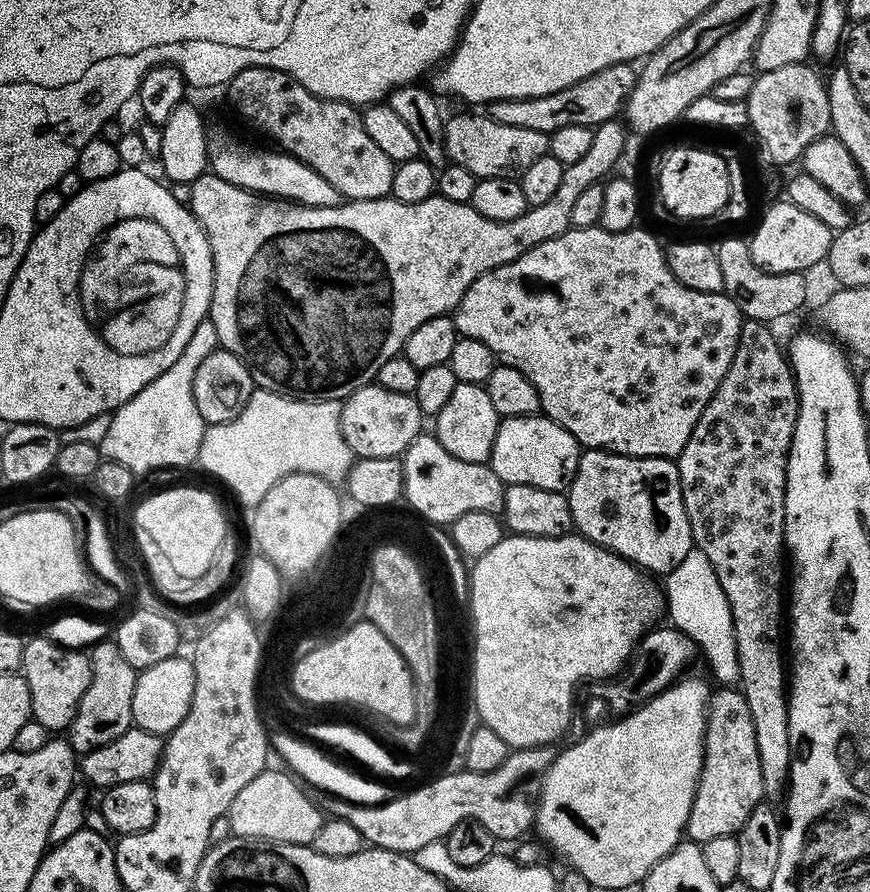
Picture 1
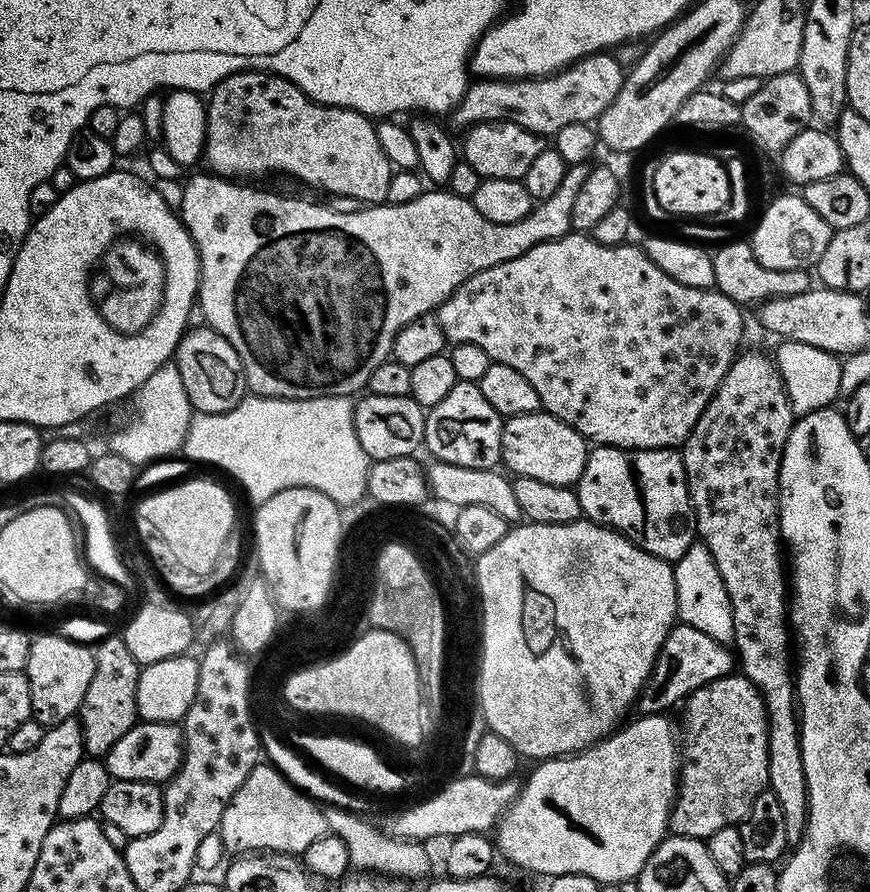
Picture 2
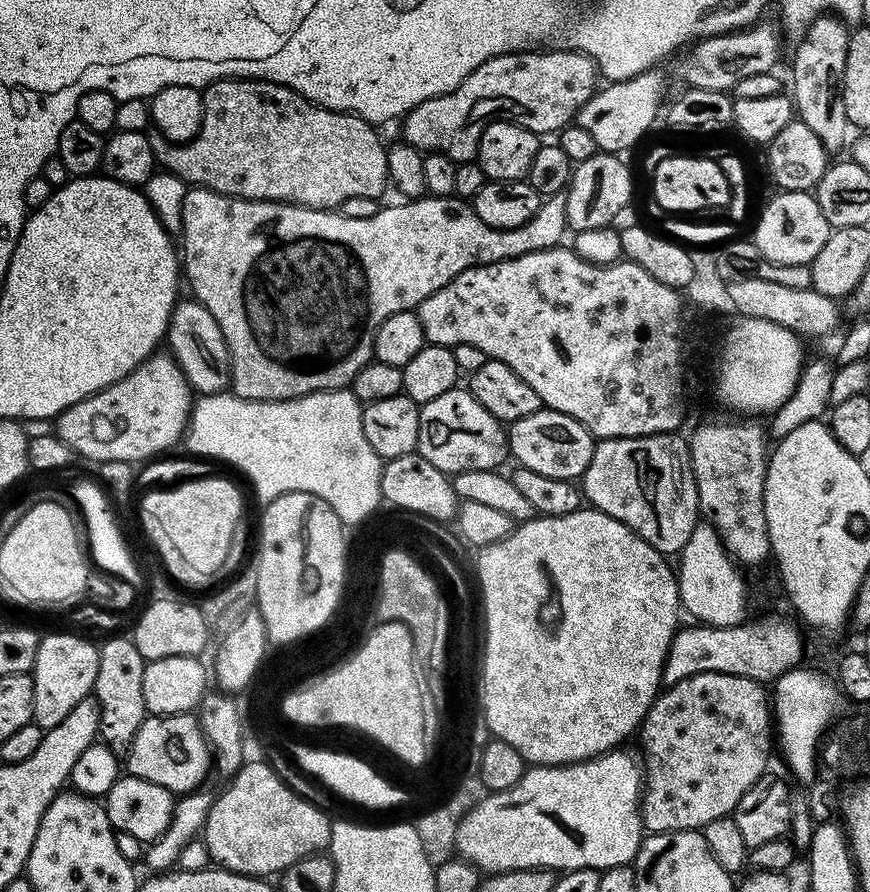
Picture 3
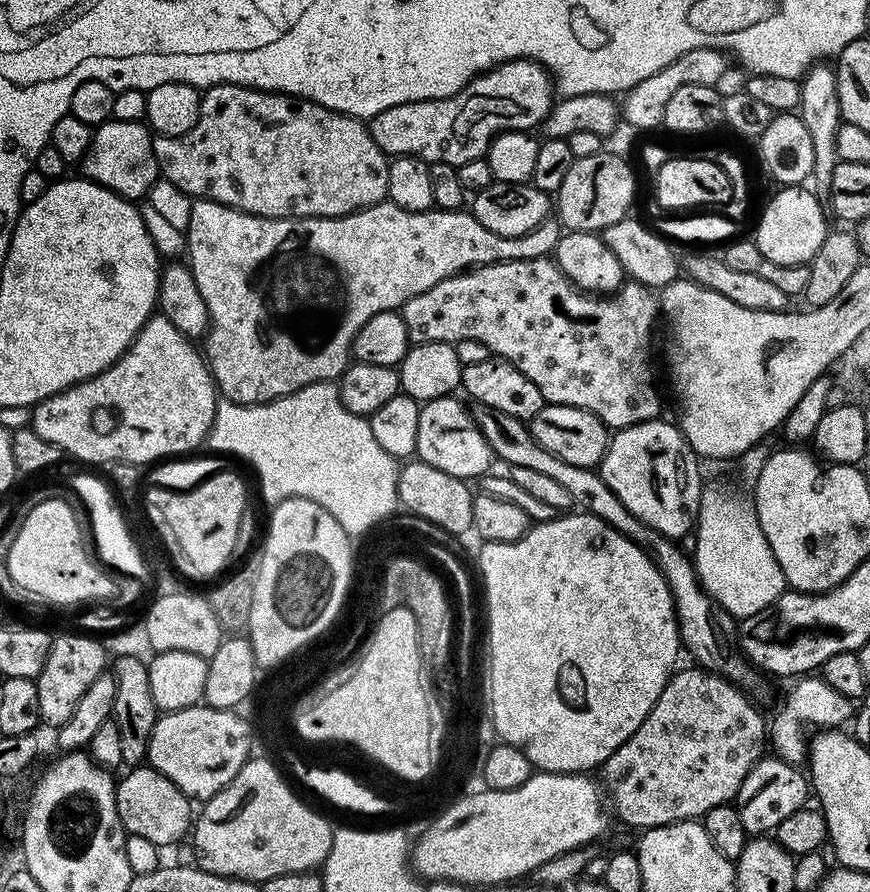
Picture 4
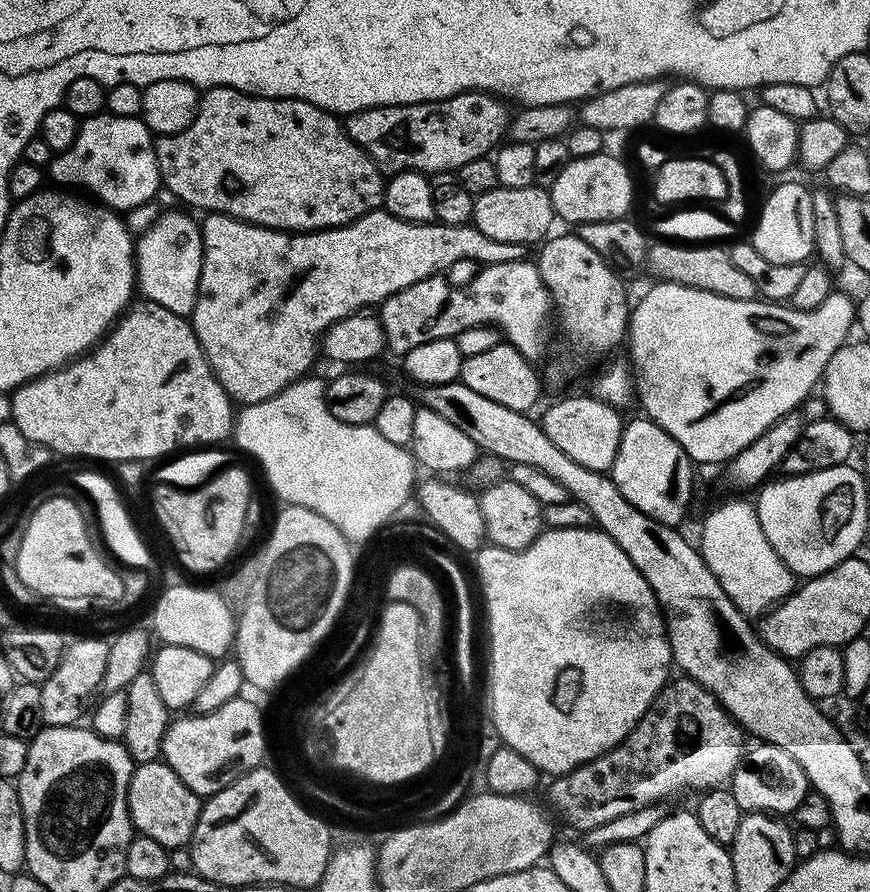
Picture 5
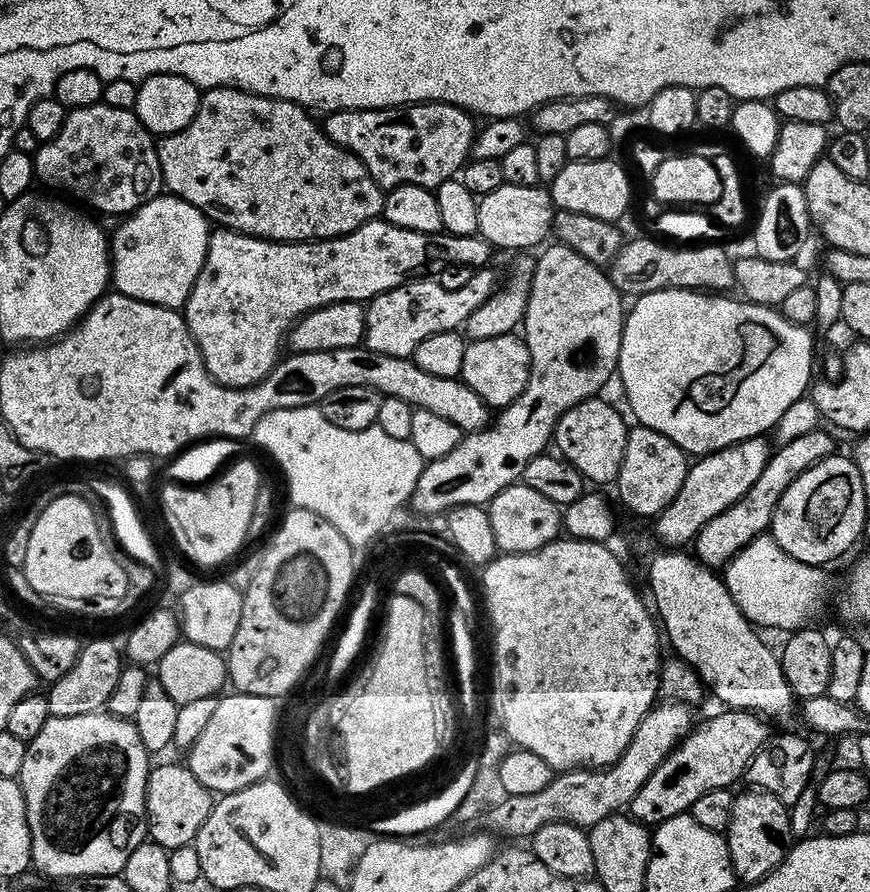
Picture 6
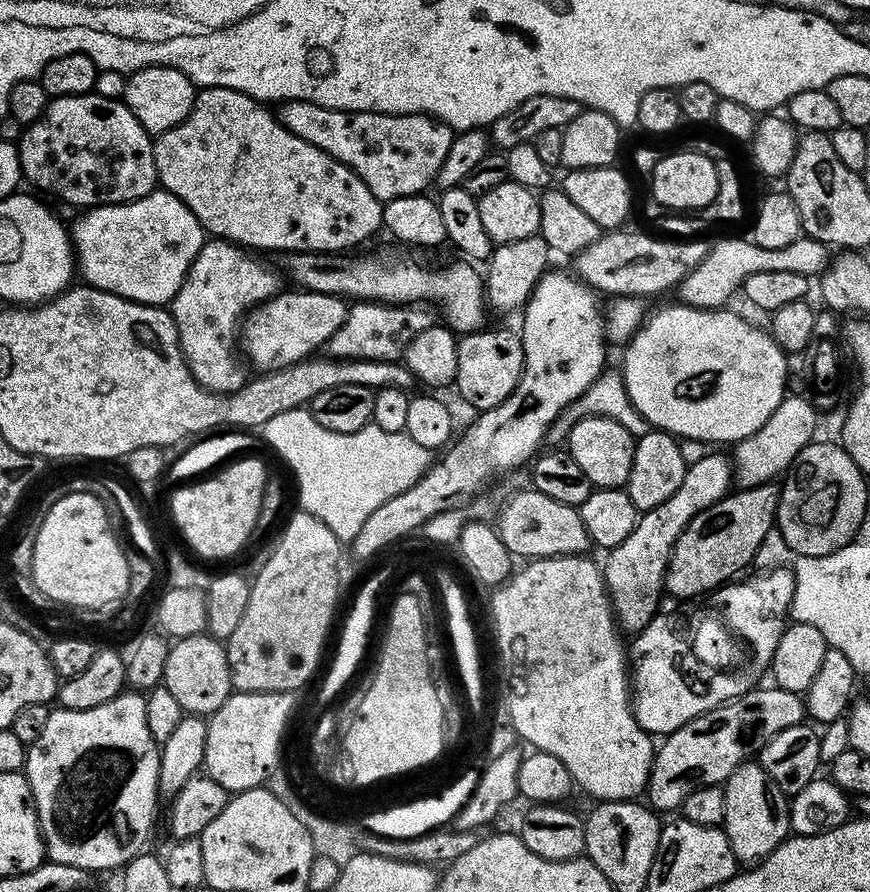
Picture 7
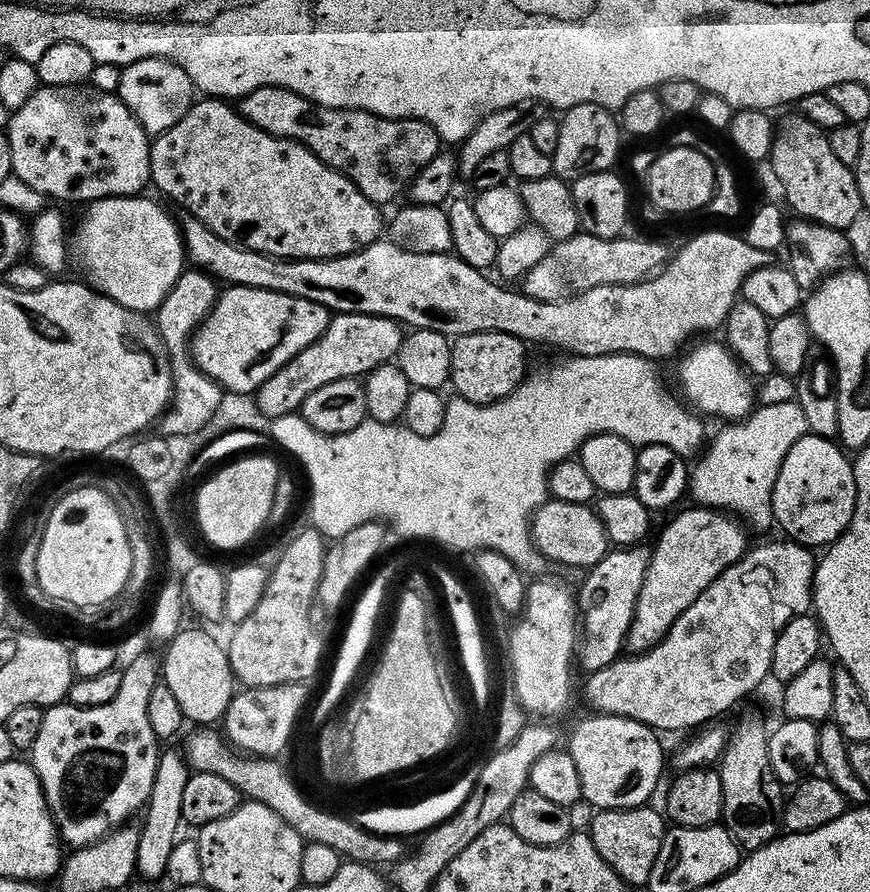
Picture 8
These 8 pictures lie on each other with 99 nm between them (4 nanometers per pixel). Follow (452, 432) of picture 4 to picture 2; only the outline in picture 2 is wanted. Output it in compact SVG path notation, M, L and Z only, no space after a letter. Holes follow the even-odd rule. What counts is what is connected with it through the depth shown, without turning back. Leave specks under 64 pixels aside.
M457 380L454 390L438 402L438 406L427 409L424 418L423 447L428 448L433 461L450 462L454 466L467 468L495 469L501 463L502 430L504 420L486 402L479 383L471 380Z

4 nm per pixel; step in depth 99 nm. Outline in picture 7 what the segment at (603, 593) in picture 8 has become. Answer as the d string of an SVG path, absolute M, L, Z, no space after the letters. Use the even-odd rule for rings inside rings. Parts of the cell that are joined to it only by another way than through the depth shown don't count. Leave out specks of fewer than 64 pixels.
M708 454L696 462L694 460L674 494L653 510L641 513L625 542L607 551L606 562L602 564L604 584L613 615L625 633L641 632L657 615L660 598L664 596L664 576L669 556L682 530L702 510L729 495L733 480L733 465L727 457Z

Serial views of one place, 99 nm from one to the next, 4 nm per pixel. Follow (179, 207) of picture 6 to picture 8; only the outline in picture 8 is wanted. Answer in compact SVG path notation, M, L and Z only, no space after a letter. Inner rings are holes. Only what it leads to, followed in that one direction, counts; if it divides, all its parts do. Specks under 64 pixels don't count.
M111 196L89 201L85 212L73 232L70 232L70 260L80 267L88 287L108 296L114 302L135 312L151 313L159 309L170 286L186 268L184 240L180 237L177 219L170 216L158 203L147 196Z

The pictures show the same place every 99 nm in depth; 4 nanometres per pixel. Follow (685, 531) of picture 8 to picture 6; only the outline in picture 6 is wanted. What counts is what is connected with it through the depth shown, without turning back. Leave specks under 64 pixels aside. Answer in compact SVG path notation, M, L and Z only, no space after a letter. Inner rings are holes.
M819 426L793 441L780 444L771 453L765 470L755 479L754 486L745 496L738 498L732 506L702 526L694 539L694 552L701 564L707 564L713 570L723 569L752 539L765 535L771 529L776 503L782 498L782 494L786 494L790 482L810 470L810 466L814 466L819 460L825 460L837 451L835 438L823 430L824 428Z

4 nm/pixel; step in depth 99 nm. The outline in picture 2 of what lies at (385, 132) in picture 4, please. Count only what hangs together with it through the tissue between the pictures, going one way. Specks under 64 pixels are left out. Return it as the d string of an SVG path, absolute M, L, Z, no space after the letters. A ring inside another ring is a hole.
M608 50L595 52L589 56L584 56L581 60L575 60L558 72L553 72L551 76L527 80L477 79L475 82L469 83L466 94L451 113L450 119L456 124L464 124L463 126L481 124L487 120L509 120L545 138L555 137L556 132L562 130L562 126L570 126L570 122L592 124L599 121L606 106L610 106L610 102L614 102L614 98L618 98L618 90L622 90L624 85L625 65L620 65L612 55L613 53Z

